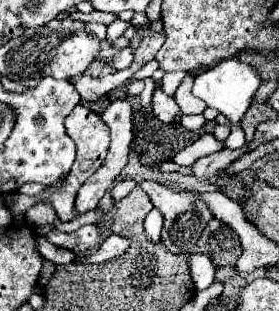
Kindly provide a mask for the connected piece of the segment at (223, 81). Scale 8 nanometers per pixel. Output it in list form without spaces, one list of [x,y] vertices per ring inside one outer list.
[[[232,57],[232,59],[224,59],[218,65],[202,71],[200,75],[196,75],[194,79],[194,87],[192,87],[192,95],[196,95],[198,99],[202,99],[208,107],[216,109],[218,113],[222,113],[228,121],[230,121],[230,137],[226,139],[226,147],[230,149],[240,149],[244,145],[244,129],[240,127],[240,121],[244,117],[244,113],[248,111],[258,87],[260,87],[262,79],[256,73],[256,69],[252,69],[252,65],[248,63],[240,63],[240,59]]]

